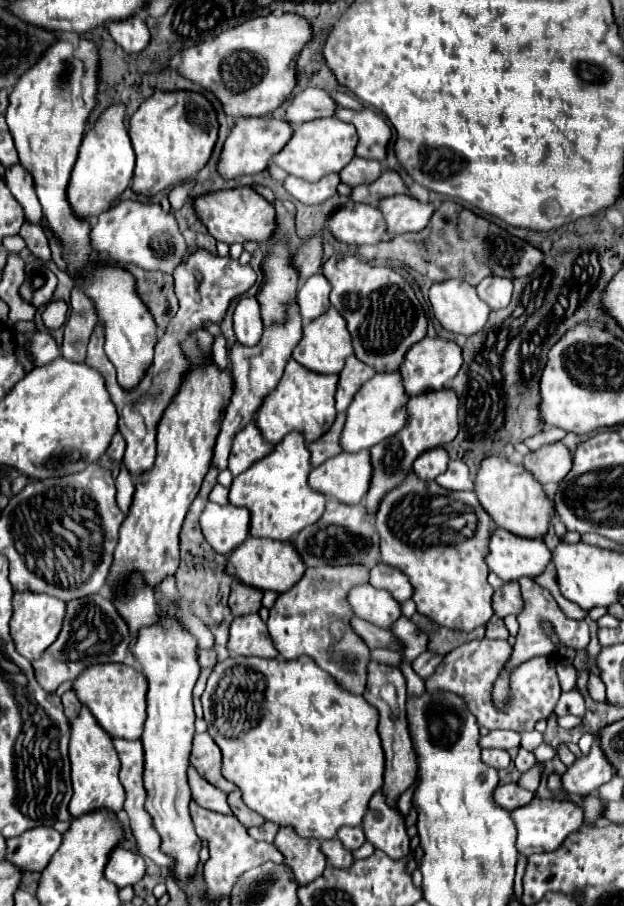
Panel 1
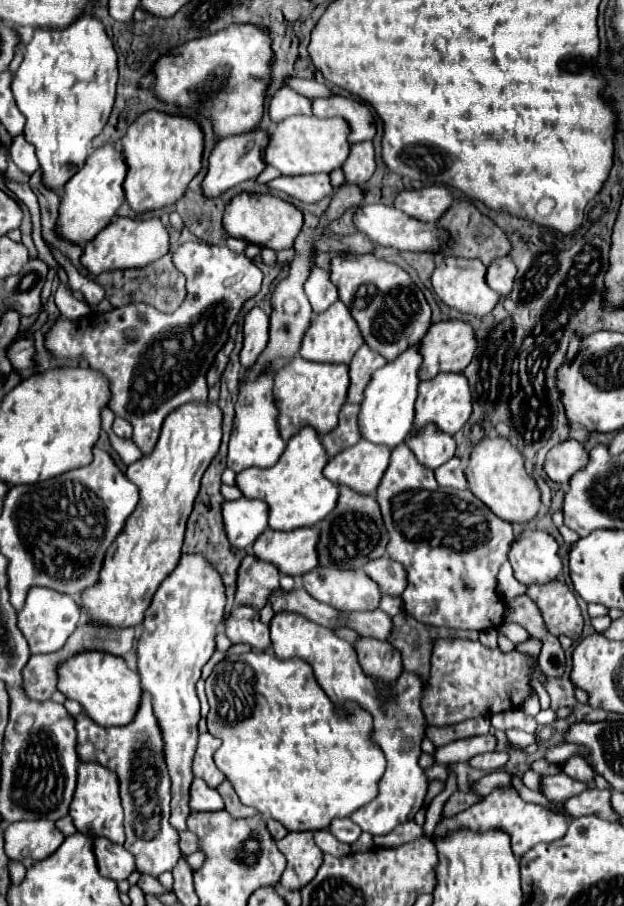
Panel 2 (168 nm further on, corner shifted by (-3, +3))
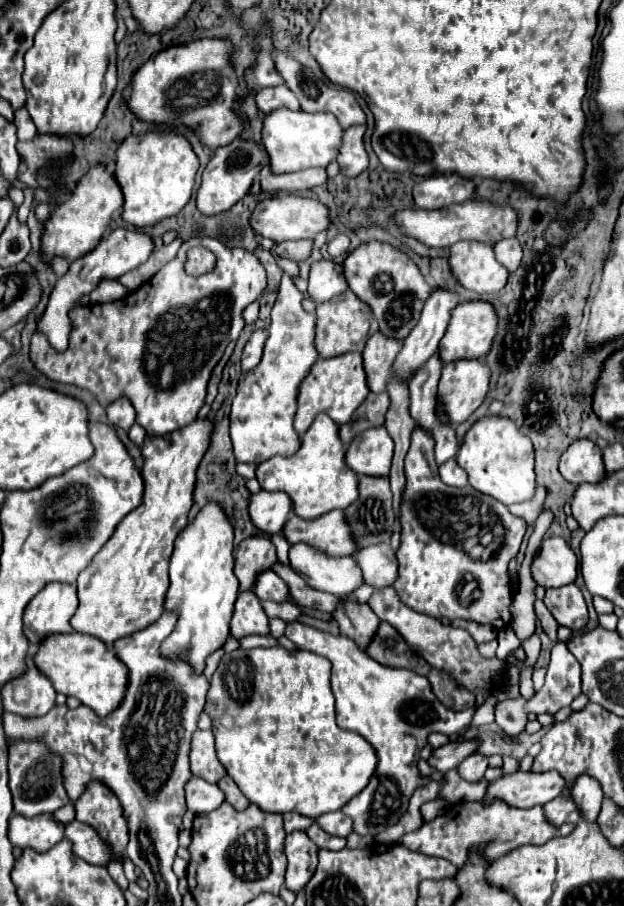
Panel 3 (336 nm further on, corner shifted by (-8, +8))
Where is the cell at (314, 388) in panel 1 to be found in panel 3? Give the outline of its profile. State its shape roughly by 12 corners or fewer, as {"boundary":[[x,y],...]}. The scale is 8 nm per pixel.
{"boundary":[[360,352],[318,358],[300,384],[294,428],[338,426],[368,396]]}

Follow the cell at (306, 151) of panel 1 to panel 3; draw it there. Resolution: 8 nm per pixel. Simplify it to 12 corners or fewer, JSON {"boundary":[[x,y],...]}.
{"boundary":[[280,108],[262,144],[276,174],[338,158],[344,128],[328,112]]}

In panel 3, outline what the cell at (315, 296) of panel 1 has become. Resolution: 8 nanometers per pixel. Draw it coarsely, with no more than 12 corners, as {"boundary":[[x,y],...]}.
{"boundary":[[334,260],[312,262],[310,300],[322,304],[348,290],[342,266]]}

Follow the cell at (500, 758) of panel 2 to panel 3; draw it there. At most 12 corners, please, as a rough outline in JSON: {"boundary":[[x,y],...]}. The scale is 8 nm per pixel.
{"boundary":[[472,754],[458,766],[468,782],[478,782],[488,768],[488,758]]}

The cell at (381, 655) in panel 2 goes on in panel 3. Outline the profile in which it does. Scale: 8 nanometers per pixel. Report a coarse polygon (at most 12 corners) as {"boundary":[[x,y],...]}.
{"boundary":[[346,602],[334,614],[340,632],[368,648],[380,626],[372,608]]}

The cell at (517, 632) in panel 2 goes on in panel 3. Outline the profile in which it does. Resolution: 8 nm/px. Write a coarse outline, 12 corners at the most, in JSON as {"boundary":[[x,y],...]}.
{"boundary":[[532,634],[522,642],[526,666],[534,666],[540,654],[540,638]]}

